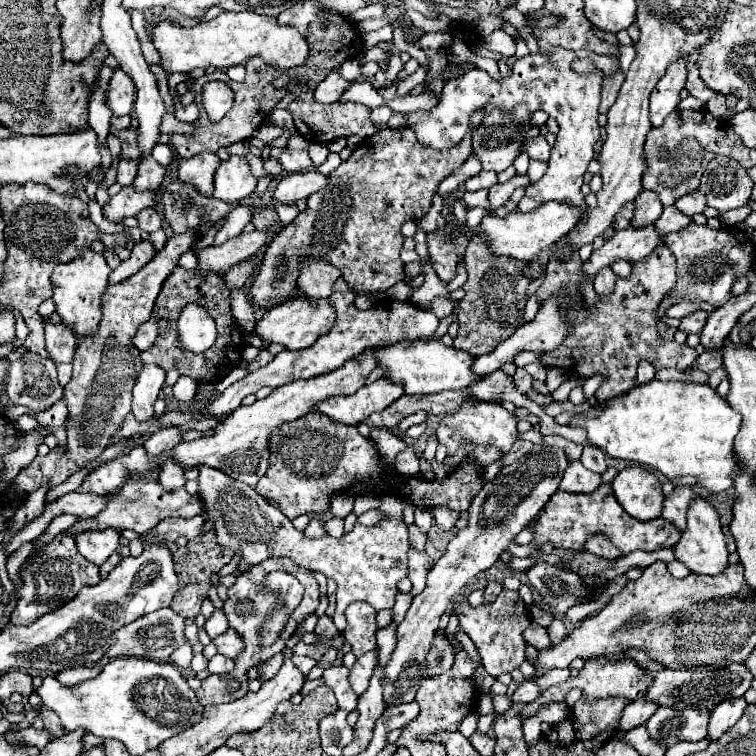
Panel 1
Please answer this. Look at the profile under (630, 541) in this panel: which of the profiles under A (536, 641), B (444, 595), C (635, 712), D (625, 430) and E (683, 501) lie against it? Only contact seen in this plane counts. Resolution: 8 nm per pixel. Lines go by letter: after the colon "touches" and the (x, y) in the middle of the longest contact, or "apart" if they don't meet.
A: apart
B: touches (546, 502)
C: apart
D: apart
E: touches (670, 523)

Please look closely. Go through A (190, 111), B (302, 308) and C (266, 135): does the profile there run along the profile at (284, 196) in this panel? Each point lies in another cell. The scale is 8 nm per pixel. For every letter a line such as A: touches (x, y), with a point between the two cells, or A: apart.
A: apart
B: apart
C: apart

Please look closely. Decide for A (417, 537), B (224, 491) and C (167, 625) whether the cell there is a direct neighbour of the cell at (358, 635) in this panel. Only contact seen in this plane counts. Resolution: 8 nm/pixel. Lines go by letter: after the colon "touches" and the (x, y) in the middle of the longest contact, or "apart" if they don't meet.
A: apart
B: touches (353, 603)
C: apart

